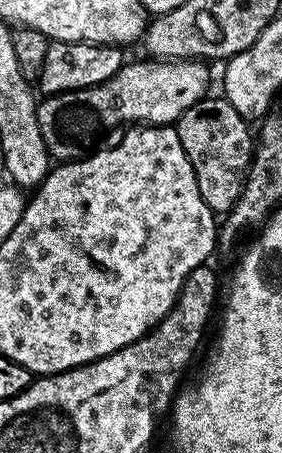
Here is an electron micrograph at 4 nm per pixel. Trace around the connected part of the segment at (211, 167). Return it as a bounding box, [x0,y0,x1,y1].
[175,95,255,215]

